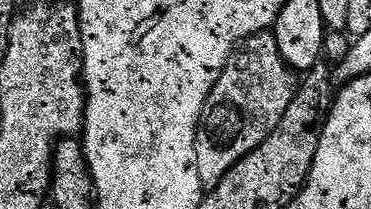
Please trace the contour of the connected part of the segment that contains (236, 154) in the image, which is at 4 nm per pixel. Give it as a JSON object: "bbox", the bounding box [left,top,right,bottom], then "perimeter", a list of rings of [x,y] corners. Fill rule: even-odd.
{"bbox":[196,30,297,192],"perimeter":[[[271,30],[259,31],[240,44],[218,77],[196,130],[198,177],[205,192],[213,191],[243,158],[274,133],[294,100],[297,86],[297,72],[282,57]]]}

